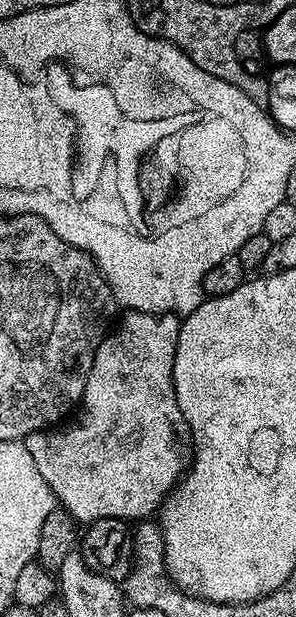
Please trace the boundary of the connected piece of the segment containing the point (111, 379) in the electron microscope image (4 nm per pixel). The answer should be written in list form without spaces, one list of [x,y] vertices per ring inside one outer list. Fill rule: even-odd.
[[[138,310],[124,316],[121,327],[106,333],[95,352],[79,413],[68,423],[70,426],[62,434],[60,429],[46,428],[24,439],[29,458],[35,460],[37,474],[47,480],[47,488],[51,488],[60,509],[66,510],[78,524],[104,518],[145,520],[156,515],[186,473],[191,458],[189,425],[183,412],[179,412],[173,383],[182,319],[175,314],[144,314]]]

